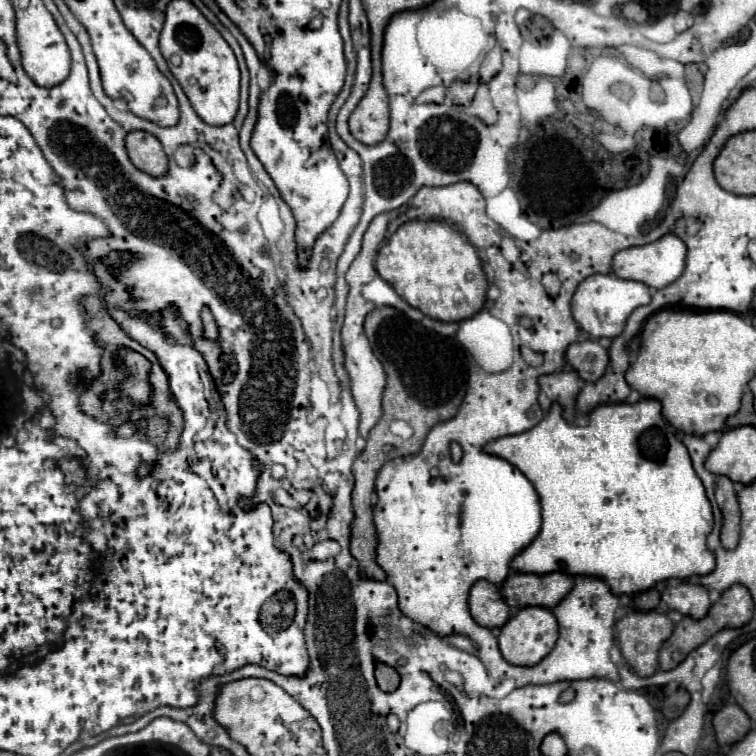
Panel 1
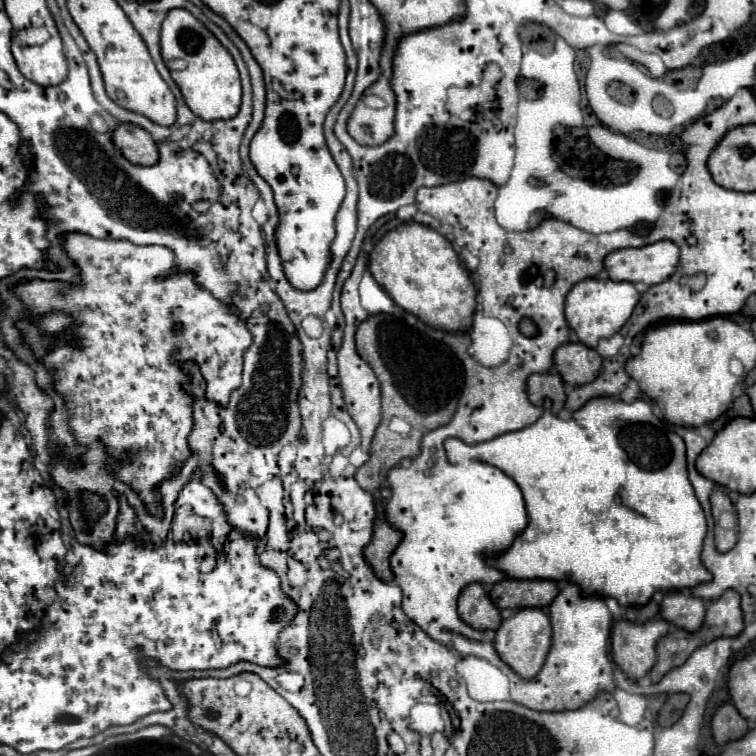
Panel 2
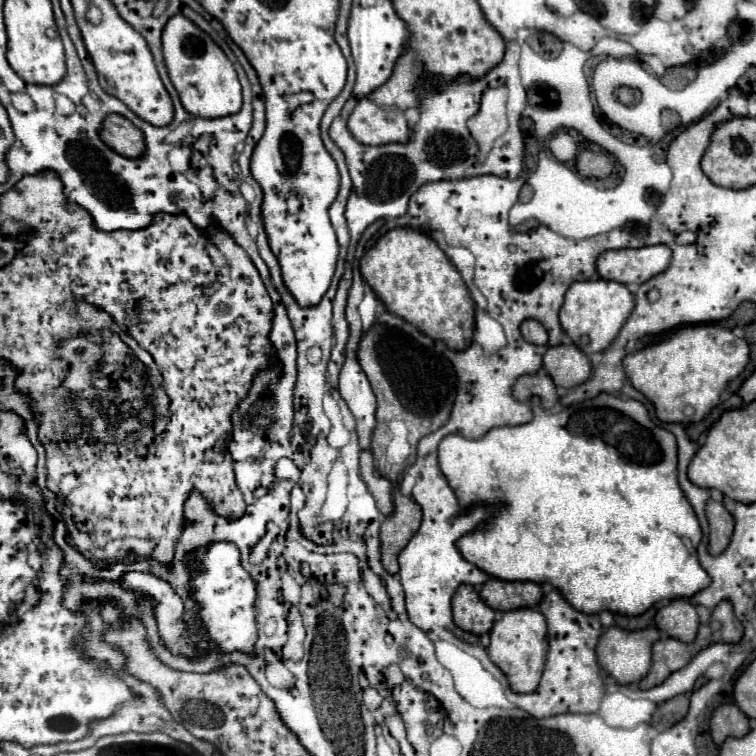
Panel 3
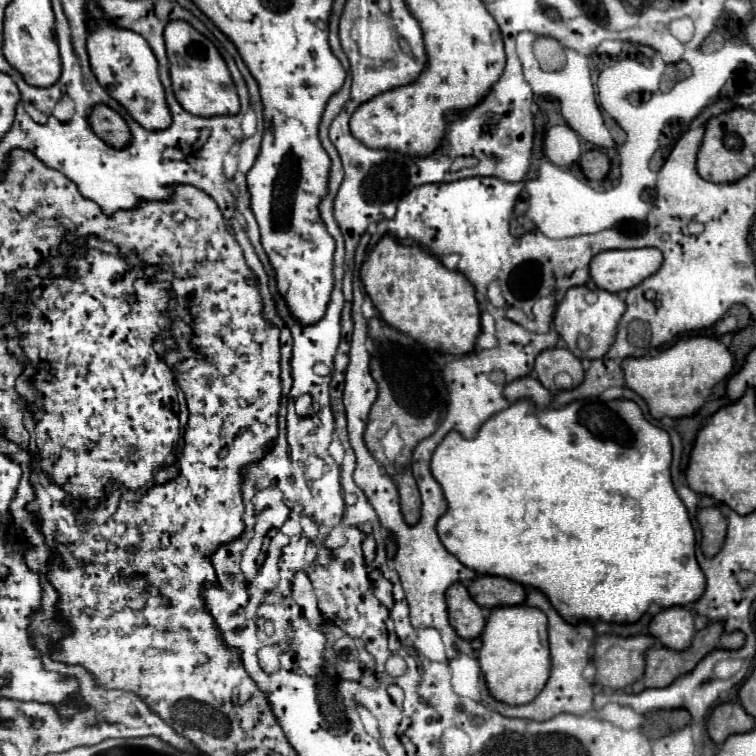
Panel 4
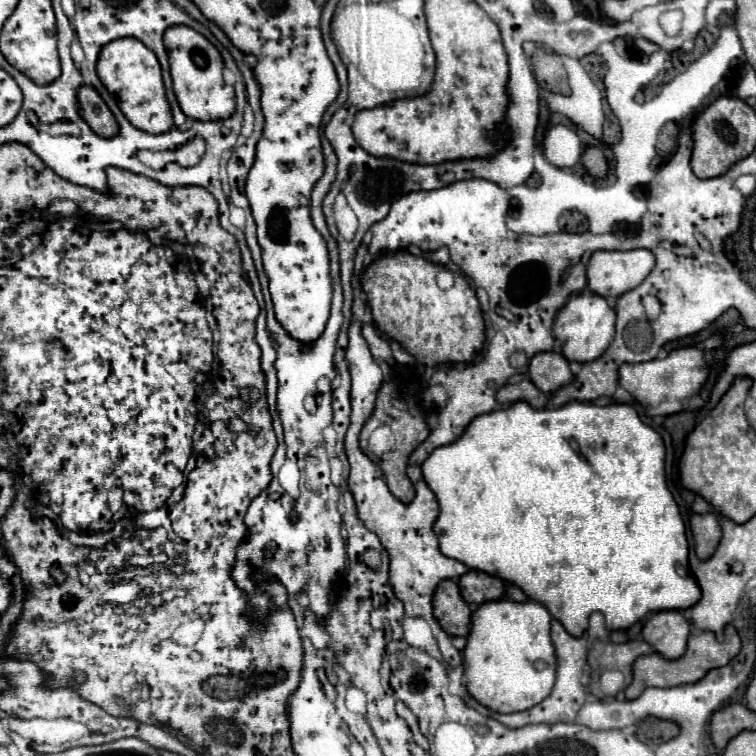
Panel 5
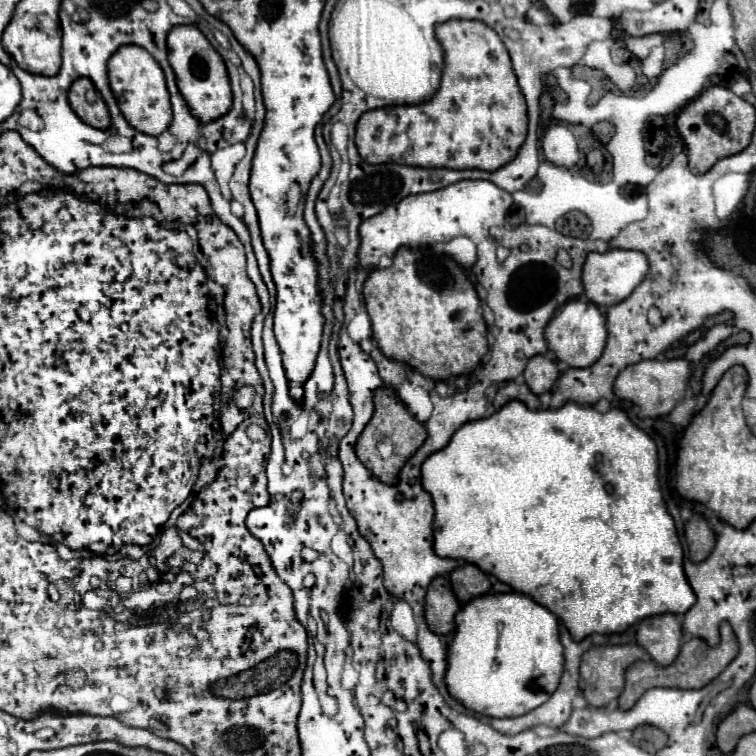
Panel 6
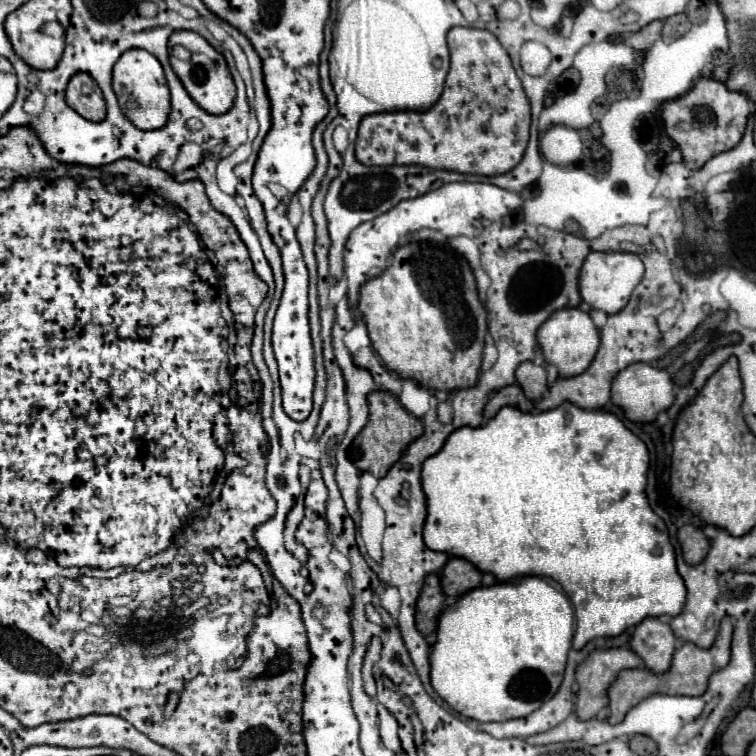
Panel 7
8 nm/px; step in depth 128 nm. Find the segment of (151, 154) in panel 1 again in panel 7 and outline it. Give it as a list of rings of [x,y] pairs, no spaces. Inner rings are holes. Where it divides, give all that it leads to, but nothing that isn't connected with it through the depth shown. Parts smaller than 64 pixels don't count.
[[[74,74],[66,88],[66,102],[82,118],[90,122],[102,122],[106,118],[106,102],[102,90],[90,74]]]

